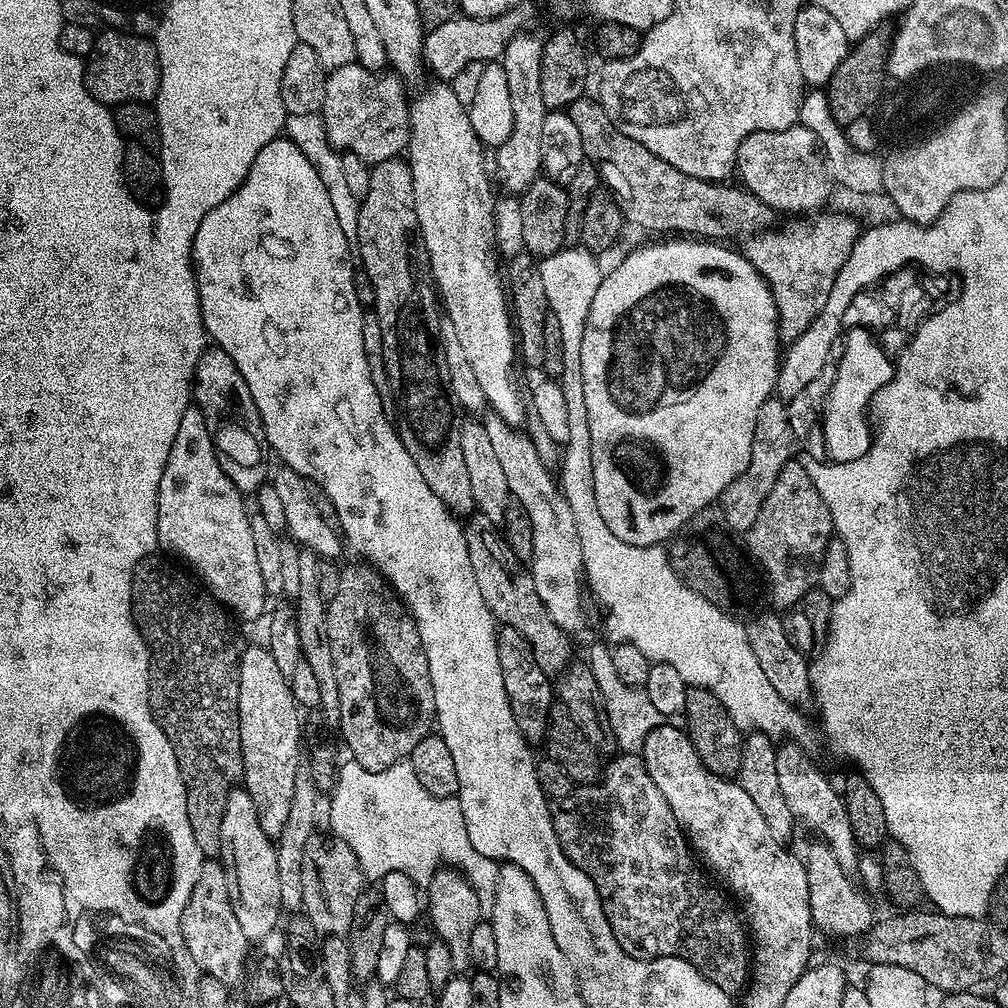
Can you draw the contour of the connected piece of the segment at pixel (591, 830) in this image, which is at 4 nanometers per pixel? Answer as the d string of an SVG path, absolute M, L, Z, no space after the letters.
M617 755L603 765L595 784L573 787L568 796L555 801L552 821L558 847L594 882L614 938L626 954L639 960L677 956L693 964L718 990L743 993L750 979L750 952L744 949L746 928L741 917L732 913L733 905L728 905L696 869L686 834L670 810L670 802L649 778L643 755Z

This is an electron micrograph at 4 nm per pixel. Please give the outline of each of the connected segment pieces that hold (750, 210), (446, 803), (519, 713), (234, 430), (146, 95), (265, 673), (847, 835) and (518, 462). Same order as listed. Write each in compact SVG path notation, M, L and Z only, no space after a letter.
M588 99L575 100L568 105L566 111L582 138L585 161L595 166L603 187L620 201L620 213L629 225L637 224L648 232L660 232L656 234L687 234L689 237L709 242L732 242L728 240L740 239L743 241L745 238L769 231L775 225L772 223L778 219L776 209L766 206L766 202L762 202L755 194L740 186L731 188L731 183L728 182L703 180L690 174L682 174L682 170L670 166L670 162L662 162L662 158L650 154L650 150L646 150L642 142L634 142L634 138L622 134L622 130L618 130L618 126L614 126L614 122L606 114L599 99Z
M411 759L398 762L381 772L371 772L355 762L347 763L339 765L336 786L330 793L332 805L328 808L328 820L332 823L331 835L342 838L342 842L354 850L354 858L358 858L358 866L364 871L365 877L369 881L380 882L388 871L401 871L409 875L417 886L424 886L441 865L455 868L468 879L474 894L478 894L481 917L491 917L500 864L487 860L478 854L478 850L474 850L474 846L470 846L470 834L466 834L459 799L456 796L432 796L430 790L425 790L422 782L418 782Z
M501 627L496 633L498 646L498 662L502 666L502 686L506 686L506 694L510 702L510 710L518 722L518 730L524 735L529 745L543 741L548 734L548 712L554 703L554 684L550 681L549 673L542 671L531 657L532 651L518 634L518 630Z
M208 346L200 353L196 363L194 404L204 416L212 448L230 482L234 482L239 492L255 494L269 475L268 439L264 436L258 406L254 406L254 398L250 398L250 386L246 386L246 378L238 374L238 366L234 366L234 358L230 358L226 350Z
M111 30L112 32L100 32L94 42L94 50L87 56L84 65L84 85L86 90L105 106L115 106L118 104L129 104L138 102L147 104L155 101L155 96L162 92L162 56L157 45L149 37L135 36L134 33L125 30Z
M267 646L248 648L238 656L240 665L240 693L238 714L240 715L240 741L244 774L242 787L254 801L258 812L258 826L268 836L278 838L290 818L290 806L294 802L294 778L302 762L300 756L300 714L291 693L289 681L284 678L274 662Z
M781 743L776 749L778 762L778 782L782 786L782 798L786 798L786 806L790 806L792 815L801 825L804 824L812 832L817 832L819 839L834 850L834 858L838 858L838 866L849 874L860 867L858 845L850 830L850 818L846 814L843 795L832 789L832 784L820 773L820 768L796 744Z
M495 414L485 415L482 423L486 430L486 438L490 438L496 457L498 457L498 462L502 466L502 471L506 473L506 486L508 487L511 499L522 502L522 506L526 506L526 514L530 514L530 526L532 527L532 533L534 534L534 550L532 551L532 558L530 561L530 571L534 578L534 590L538 590L538 598L542 602L542 606L546 606L546 612L550 614L550 618L554 618L554 622L563 630L563 632L569 634L580 632L584 628L584 608L580 605L580 583L582 586L585 583L586 577L584 575L584 563L582 562L582 542L578 542L578 526L574 526L574 514L570 510L570 502L566 502L566 498L563 493L560 492L560 487L554 479L553 473L552 476L548 473L549 465L540 459L538 450L532 445L531 439L529 439L527 435L521 434L521 436L519 436L519 434L516 433L519 431L513 430L503 418Z

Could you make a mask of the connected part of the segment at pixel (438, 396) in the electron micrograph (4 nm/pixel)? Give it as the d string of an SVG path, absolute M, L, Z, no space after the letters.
M400 158L383 160L371 165L371 169L370 190L360 200L358 222L354 229L354 248L362 269L370 278L377 299L374 311L382 326L384 365L396 403L394 416L398 421L400 440L406 446L410 458L414 458L418 470L422 470L426 486L430 486L430 490L434 490L434 494L442 498L442 502L452 511L453 516L464 518L475 509L476 503L474 494L470 494L470 478L466 478L466 461L462 458L460 437L462 412L450 390L450 374L446 374L444 343L440 341L442 308L431 279L425 273L424 276L420 273L420 268L416 265L416 256L412 253L412 236L414 240L418 232L412 172L407 163Z

